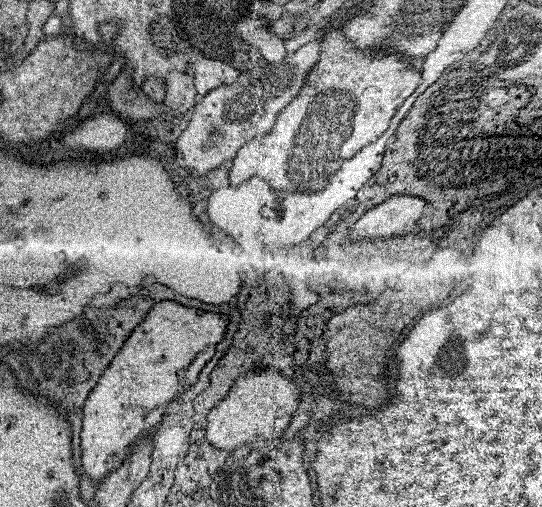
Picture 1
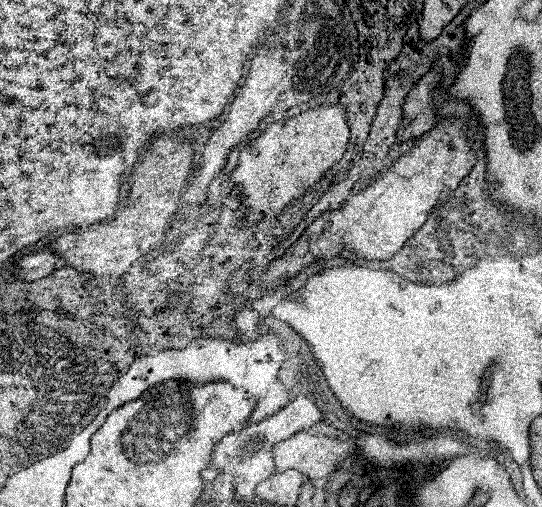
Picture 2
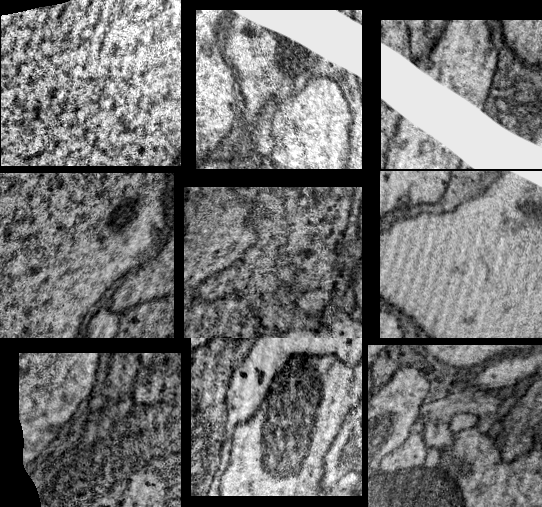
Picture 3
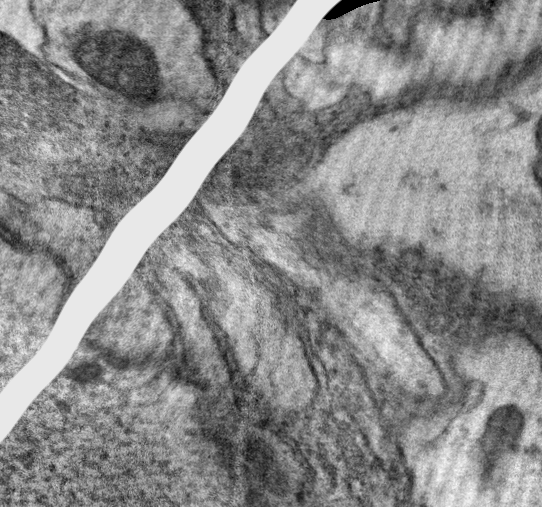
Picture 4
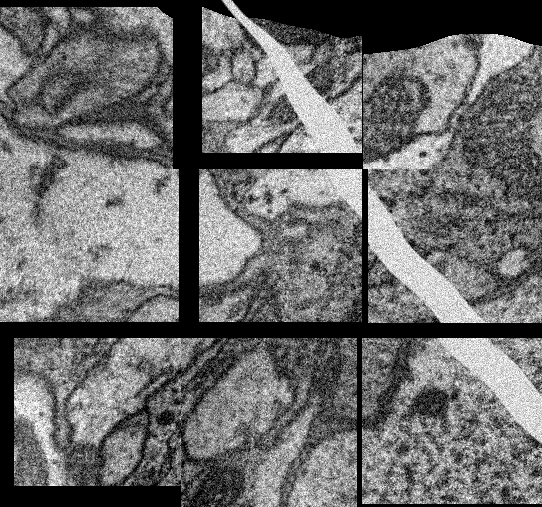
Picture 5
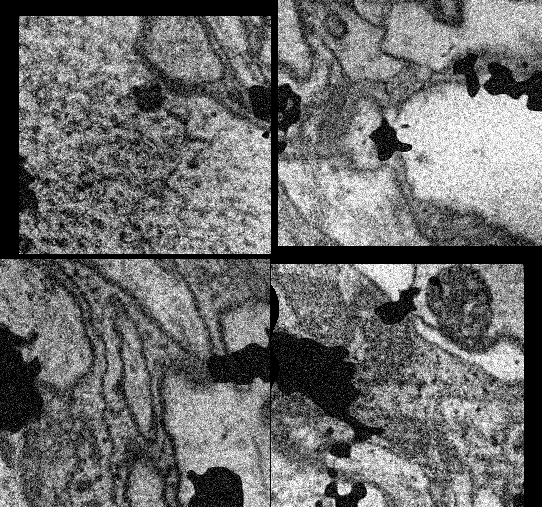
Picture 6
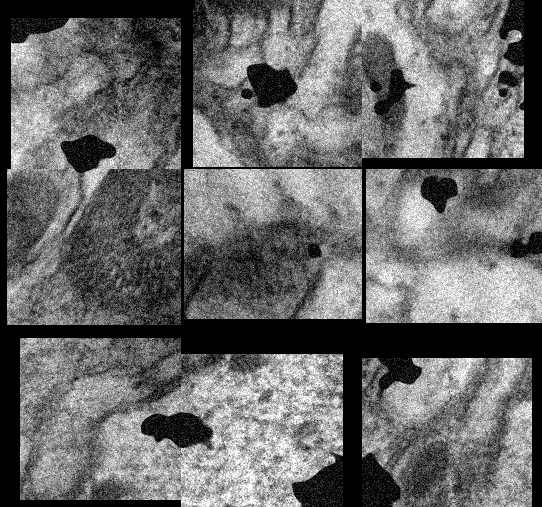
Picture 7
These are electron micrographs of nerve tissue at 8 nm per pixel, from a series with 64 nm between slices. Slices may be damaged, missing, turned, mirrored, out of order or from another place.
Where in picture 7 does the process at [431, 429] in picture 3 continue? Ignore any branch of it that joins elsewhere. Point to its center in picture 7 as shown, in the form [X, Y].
[216, 18]

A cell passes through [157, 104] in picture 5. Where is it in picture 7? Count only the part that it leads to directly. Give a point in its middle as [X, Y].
[228, 69]

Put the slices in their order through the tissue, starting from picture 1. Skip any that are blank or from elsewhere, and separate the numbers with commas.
1, 3, 5, 2, 7, 4, 6

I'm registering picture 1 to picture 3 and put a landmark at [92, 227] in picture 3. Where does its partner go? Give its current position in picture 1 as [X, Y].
[483, 365]

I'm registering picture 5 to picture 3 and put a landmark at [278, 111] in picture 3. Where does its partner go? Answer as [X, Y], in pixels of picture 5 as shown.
[258, 449]

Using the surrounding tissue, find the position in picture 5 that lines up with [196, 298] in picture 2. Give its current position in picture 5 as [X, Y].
[344, 234]

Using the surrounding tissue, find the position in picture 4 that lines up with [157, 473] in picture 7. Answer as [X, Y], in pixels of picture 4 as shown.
[3, 341]

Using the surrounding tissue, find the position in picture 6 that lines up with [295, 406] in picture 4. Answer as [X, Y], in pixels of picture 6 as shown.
[71, 394]

